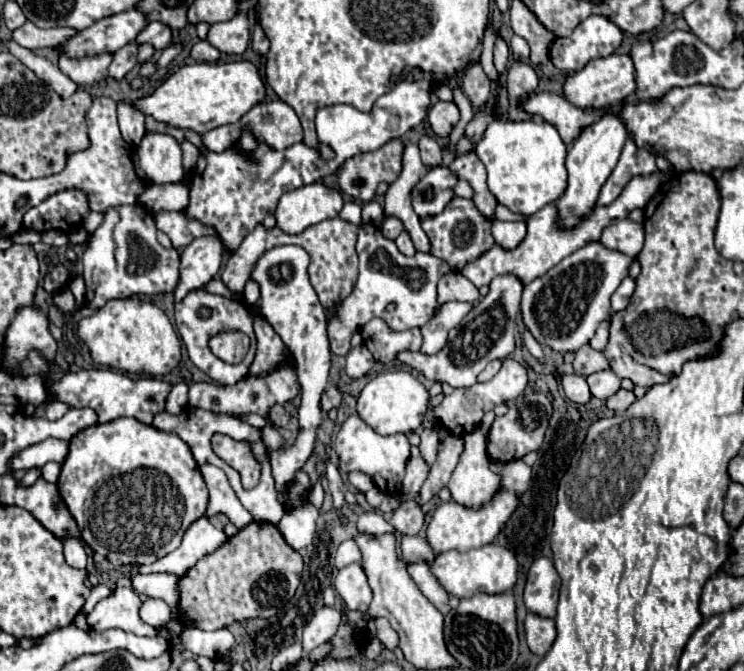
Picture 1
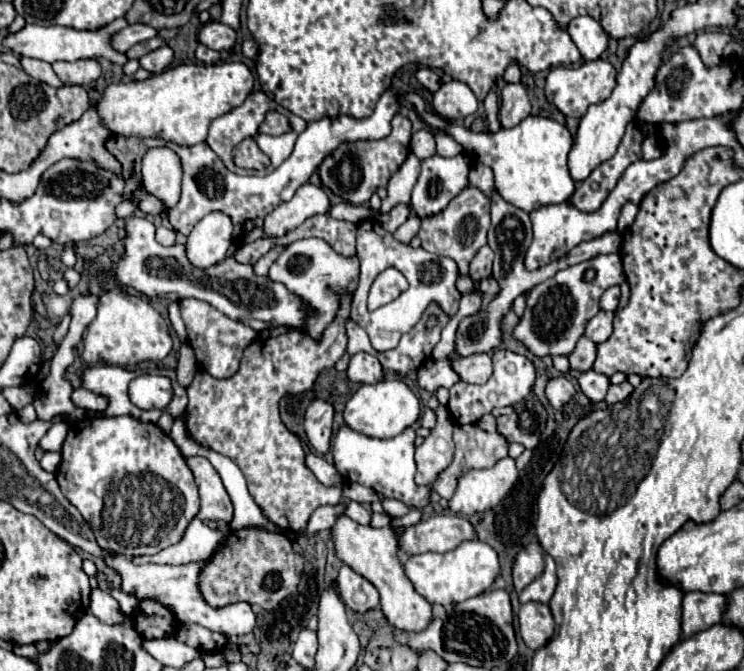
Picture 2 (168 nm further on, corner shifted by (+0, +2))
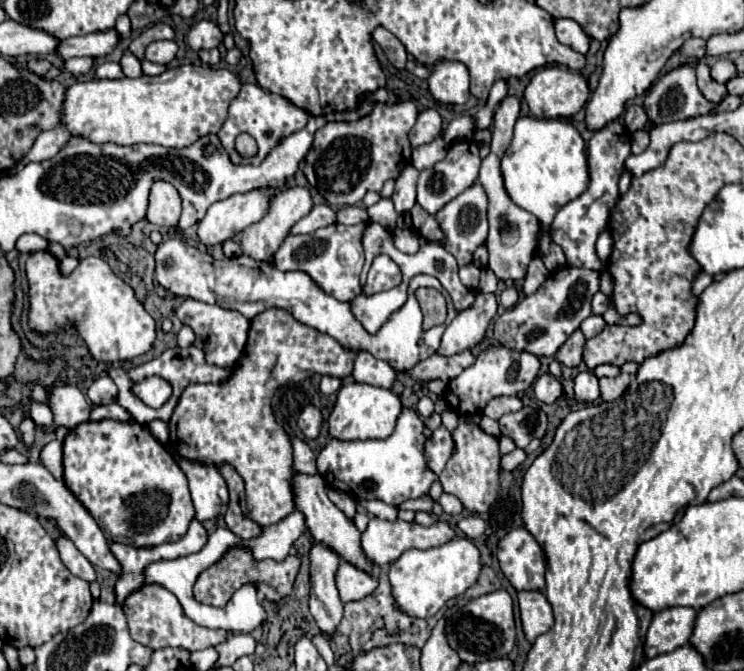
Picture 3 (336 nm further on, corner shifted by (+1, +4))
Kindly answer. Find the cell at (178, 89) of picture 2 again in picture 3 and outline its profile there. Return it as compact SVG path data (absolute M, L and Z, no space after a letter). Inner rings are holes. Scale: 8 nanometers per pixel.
M178 65L168 67L156 77L138 77L138 79L100 79L86 81L68 87L64 105L62 105L62 123L72 131L72 135L88 137L94 143L116 143L116 145L134 145L134 143L156 143L164 147L188 147L204 135L218 133L230 101L240 93L240 77L230 69L212 69L202 65Z

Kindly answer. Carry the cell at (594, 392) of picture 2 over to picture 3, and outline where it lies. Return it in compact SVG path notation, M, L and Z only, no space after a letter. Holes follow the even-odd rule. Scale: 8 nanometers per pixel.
M592 371L578 373L576 379L574 379L574 393L576 393L578 401L586 401L586 403L592 403L592 401L600 399L598 377Z

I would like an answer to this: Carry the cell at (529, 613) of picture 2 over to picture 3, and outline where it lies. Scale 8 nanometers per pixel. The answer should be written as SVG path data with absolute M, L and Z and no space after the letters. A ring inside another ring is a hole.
M520 591L518 593L518 605L520 605L520 619L524 635L530 643L544 631L552 629L554 615L552 607L544 593L540 591Z

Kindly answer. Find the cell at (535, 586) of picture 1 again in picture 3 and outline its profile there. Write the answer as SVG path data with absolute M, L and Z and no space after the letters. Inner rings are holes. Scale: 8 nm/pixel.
M514 529L500 541L498 561L516 591L544 591L546 557L526 529Z

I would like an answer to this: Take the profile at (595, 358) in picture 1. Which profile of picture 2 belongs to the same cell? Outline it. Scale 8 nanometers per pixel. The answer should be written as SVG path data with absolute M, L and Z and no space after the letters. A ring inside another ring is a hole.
M581 337L577 341L577 347L567 355L569 363L571 363L571 369L575 371L589 371L593 367L593 361L595 361L595 343L589 341L587 337Z

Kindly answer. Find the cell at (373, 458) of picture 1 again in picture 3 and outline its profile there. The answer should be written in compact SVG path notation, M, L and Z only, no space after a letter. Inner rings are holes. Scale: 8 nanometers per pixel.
M404 407L400 417L398 417L398 425L396 425L394 433L390 437L386 437L386 439L366 439L366 441L340 441L340 439L332 439L322 449L322 453L318 455L318 473L328 483L328 487L340 489L344 493L350 493L352 497L382 499L384 503L390 503L390 505L396 505L396 507L402 505L408 499L420 499L422 495L428 495L430 485L438 479L426 467L426 459L424 459L424 453L422 453L426 437L422 435L422 431L424 431L424 423L418 417L418 413Z

